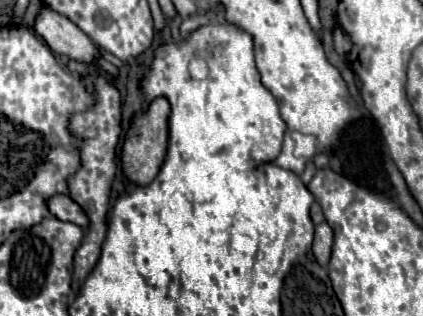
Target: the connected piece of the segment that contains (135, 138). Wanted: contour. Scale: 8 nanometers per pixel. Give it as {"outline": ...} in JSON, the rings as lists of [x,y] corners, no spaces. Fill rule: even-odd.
{"outline":[[[157,98],[149,104],[147,112],[143,112],[133,122],[131,130],[127,132],[123,146],[123,170],[131,182],[145,186],[157,176],[167,150],[167,116],[169,116],[169,102],[165,98]]]}

